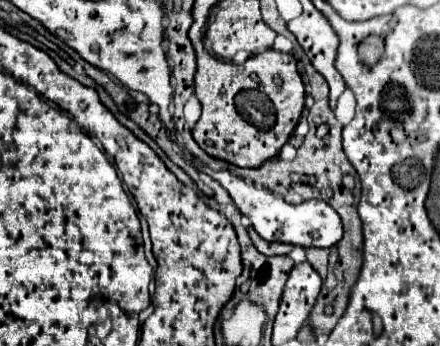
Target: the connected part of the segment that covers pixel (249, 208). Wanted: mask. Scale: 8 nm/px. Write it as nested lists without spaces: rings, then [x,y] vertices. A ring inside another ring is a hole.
[[[204,166],[202,172],[212,176],[222,188],[228,190],[228,194],[232,196],[238,210],[250,218],[254,230],[268,242],[286,242],[286,244],[304,246],[304,248],[308,248],[308,246],[330,248],[342,238],[340,216],[324,200],[306,200],[302,204],[288,204],[284,198],[278,198],[264,188],[256,188],[230,172],[214,172],[208,166]]]

